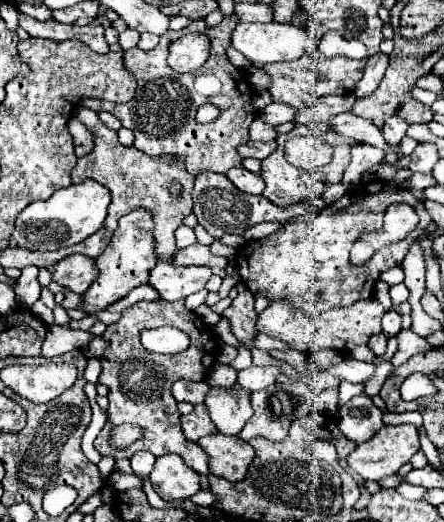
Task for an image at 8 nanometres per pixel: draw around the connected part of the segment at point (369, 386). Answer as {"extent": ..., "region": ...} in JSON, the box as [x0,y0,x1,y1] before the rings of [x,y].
{"extent":[362,362,390,396],"region":[[[384,362],[384,364],[380,364],[380,366],[376,366],[376,370],[374,370],[374,374],[362,384],[364,386],[364,394],[366,396],[376,396],[378,392],[380,392],[380,388],[382,388],[382,384],[386,382],[386,378],[388,378],[388,374],[390,374],[390,362]]]}

